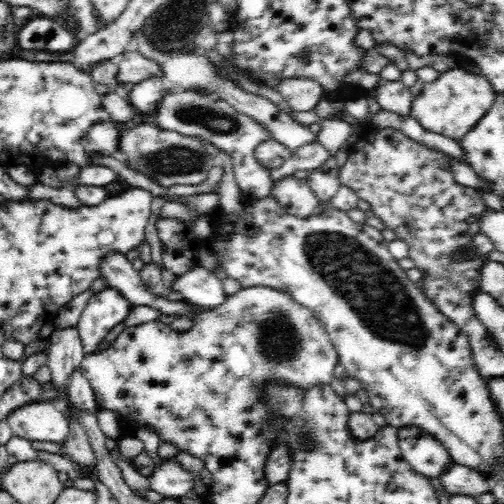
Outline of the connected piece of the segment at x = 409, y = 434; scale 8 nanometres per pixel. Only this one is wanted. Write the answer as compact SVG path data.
M400 426L398 444L409 466L428 478L438 478L446 466L453 462L446 447L418 427Z

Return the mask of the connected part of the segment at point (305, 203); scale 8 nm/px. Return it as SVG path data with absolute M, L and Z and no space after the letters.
M288 175L278 179L271 186L273 196L288 215L306 217L314 216L318 210L319 200L316 193L308 186L306 179Z

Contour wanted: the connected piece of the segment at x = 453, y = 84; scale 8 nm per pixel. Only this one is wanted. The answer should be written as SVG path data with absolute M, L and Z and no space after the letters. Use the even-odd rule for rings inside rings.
M461 63L440 72L439 77L431 83L424 84L421 93L412 101L410 117L415 118L426 130L460 141L492 108L496 95L492 84L482 73L469 73Z

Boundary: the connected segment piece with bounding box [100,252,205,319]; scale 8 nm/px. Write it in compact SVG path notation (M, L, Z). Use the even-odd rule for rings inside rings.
M116 252L104 258L100 266L101 277L107 281L107 287L114 287L132 306L148 306L166 316L196 318L205 308L193 306L187 301L172 302L165 296L153 294L141 280L139 272L134 270L126 255Z

